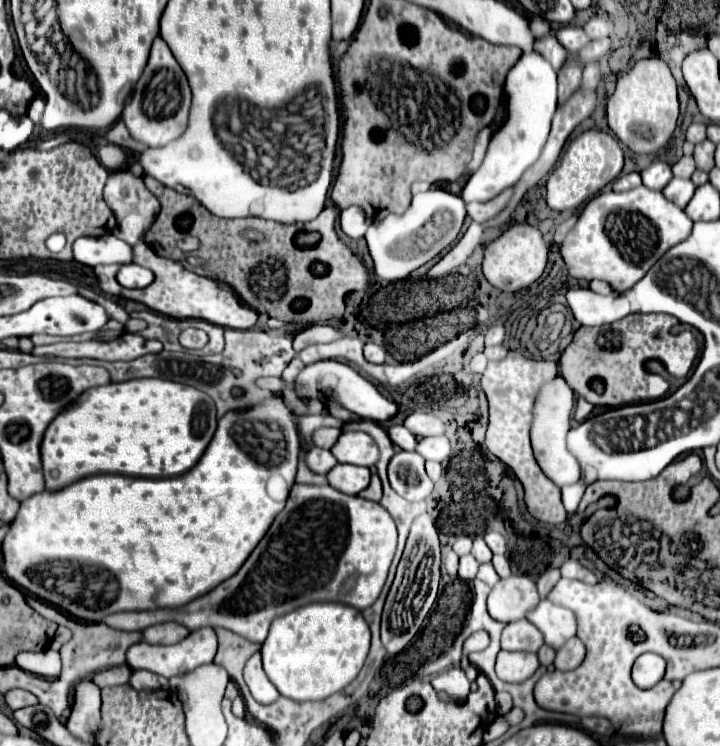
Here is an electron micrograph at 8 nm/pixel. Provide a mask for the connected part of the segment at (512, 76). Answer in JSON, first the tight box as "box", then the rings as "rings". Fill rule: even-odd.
{"box":[461,51,557,203],"rings":[[[537,51],[523,53],[507,75],[504,94],[507,95],[507,121],[491,137],[481,167],[469,177],[467,185],[463,187],[461,197],[465,203],[491,201],[507,187],[513,187],[521,179],[525,169],[529,169],[539,159],[557,107],[557,73]]]}

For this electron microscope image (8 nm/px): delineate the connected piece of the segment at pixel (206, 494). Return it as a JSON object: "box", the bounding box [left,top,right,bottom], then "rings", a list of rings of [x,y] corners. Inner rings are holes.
{"box":[1,397,299,623],"rings":[[[277,397],[275,401],[265,401],[261,407],[245,409],[245,411],[229,411],[219,419],[219,427],[213,435],[213,441],[209,443],[207,451],[203,453],[201,461],[179,477],[167,477],[167,479],[143,479],[143,477],[127,477],[127,475],[89,475],[83,477],[59,491],[41,491],[33,497],[27,497],[21,501],[17,517],[9,523],[9,531],[3,539],[1,553],[3,553],[3,573],[7,579],[17,583],[27,593],[57,605],[59,609],[67,611],[69,615],[77,619],[87,619],[87,623],[99,623],[103,617],[119,611],[153,611],[161,607],[181,607],[201,595],[205,595],[209,589],[215,589],[221,581],[229,579],[237,569],[245,563],[245,557],[257,547],[257,541],[267,533],[269,525],[273,523],[273,517],[285,507],[285,499],[289,495],[291,485],[295,483],[297,473],[297,455],[299,455],[299,437],[295,431],[295,425],[291,421],[291,411],[285,407],[283,399]],[[49,563],[63,563],[65,571],[43,571],[43,575],[35,575],[35,569]]]}

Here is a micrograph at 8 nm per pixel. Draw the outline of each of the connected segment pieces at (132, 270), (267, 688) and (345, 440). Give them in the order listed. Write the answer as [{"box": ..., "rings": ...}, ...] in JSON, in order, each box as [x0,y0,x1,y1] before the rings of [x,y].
[{"box":[117,263,155,287],"rings":[[[129,263],[129,265],[123,265],[117,273],[117,281],[123,285],[123,287],[147,287],[151,285],[155,279],[153,271],[147,269],[147,267],[141,267],[141,265],[135,265],[135,263]]]},{"box":[245,653,279,705],"rings":[[[255,653],[247,665],[245,665],[245,683],[253,695],[253,699],[261,705],[271,705],[279,699],[279,691],[273,687],[273,683],[267,679],[263,667],[261,667],[261,655]]]},{"box":[331,431,379,467],"rings":[[[347,431],[339,437],[337,445],[333,445],[331,453],[337,457],[339,463],[363,465],[373,467],[379,461],[379,447],[367,433],[361,431]]]}]

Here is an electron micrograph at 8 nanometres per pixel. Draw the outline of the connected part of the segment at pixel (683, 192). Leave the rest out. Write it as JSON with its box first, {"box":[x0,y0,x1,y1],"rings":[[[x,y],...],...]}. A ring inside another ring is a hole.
{"box":[663,177,695,209],"rings":[[[673,177],[673,179],[669,181],[669,185],[663,189],[663,195],[665,195],[669,201],[673,201],[677,207],[681,207],[681,209],[687,207],[687,203],[689,203],[691,197],[693,197],[693,193],[695,193],[693,181],[691,181],[691,179],[677,179],[677,177]]]}

